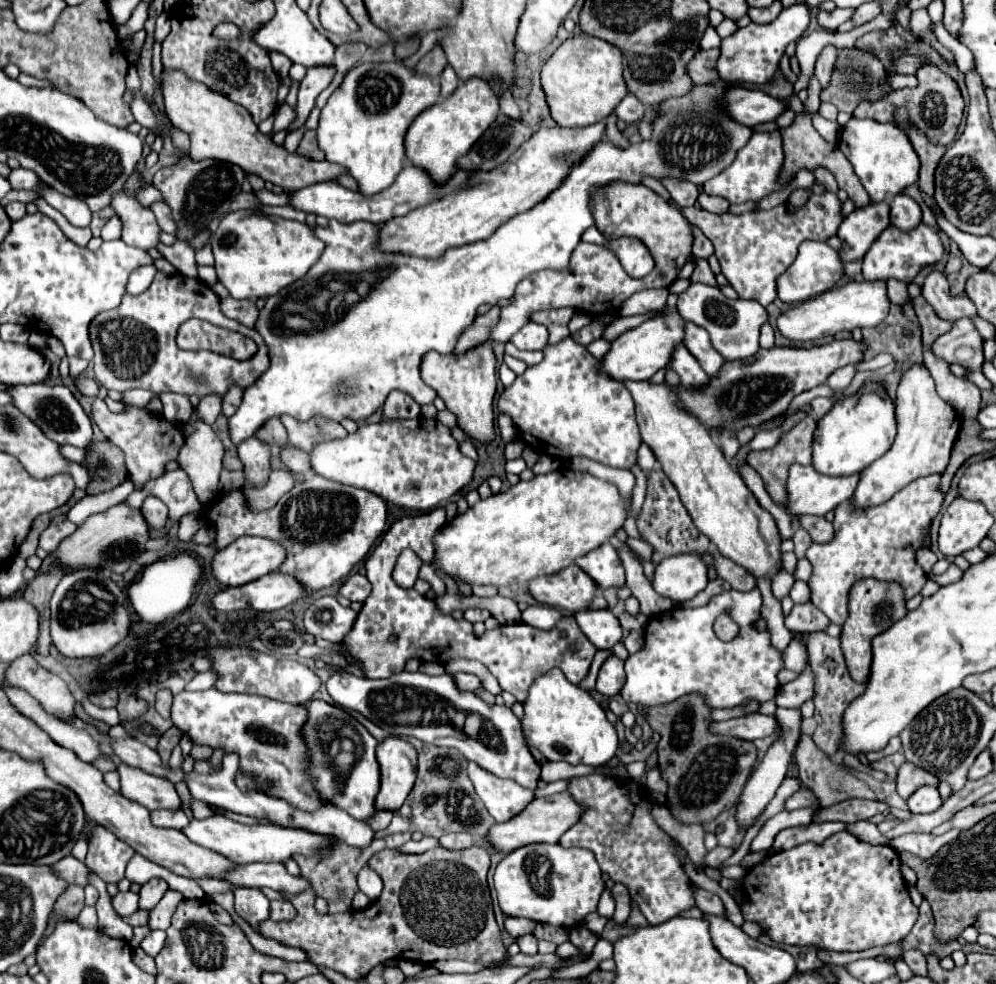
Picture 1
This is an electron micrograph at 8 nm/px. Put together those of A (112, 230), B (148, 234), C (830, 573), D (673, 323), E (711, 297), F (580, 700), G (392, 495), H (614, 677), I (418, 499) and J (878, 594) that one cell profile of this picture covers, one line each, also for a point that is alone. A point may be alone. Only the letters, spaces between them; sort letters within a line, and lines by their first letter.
A
B
C
D
E
F
G I
H
J

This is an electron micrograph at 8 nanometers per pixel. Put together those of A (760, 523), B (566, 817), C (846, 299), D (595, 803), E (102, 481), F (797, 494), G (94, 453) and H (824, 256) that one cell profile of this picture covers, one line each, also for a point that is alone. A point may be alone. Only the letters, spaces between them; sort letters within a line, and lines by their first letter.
A
B
C
D
E G
F
H

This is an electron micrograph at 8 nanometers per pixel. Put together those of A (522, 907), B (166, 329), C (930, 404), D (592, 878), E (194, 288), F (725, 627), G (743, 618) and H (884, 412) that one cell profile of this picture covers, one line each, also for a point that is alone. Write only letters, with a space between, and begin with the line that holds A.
A D
B E
C
F
G
H

